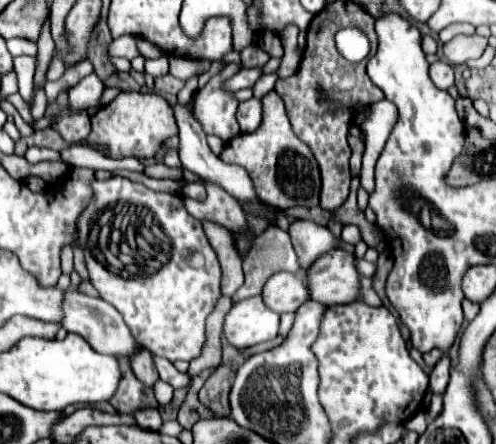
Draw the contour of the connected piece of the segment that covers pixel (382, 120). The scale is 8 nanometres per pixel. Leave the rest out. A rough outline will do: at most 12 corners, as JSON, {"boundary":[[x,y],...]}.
{"boundary":[[388,99],[370,105],[360,123],[364,157],[360,183],[374,191],[374,165],[396,123]]}

